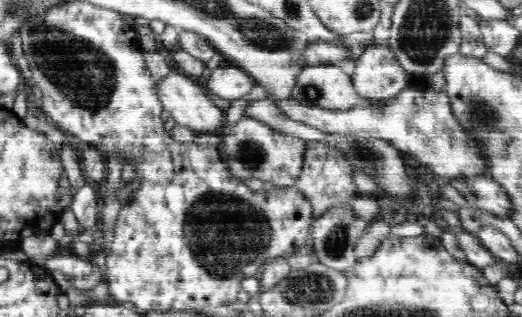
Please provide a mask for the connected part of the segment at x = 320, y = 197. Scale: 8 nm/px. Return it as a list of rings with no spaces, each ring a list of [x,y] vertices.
[[[312,142],[306,149],[301,176],[294,187],[305,195],[318,218],[332,208],[347,206],[358,194],[353,171],[356,171],[353,164],[341,154],[339,148],[323,142]]]

